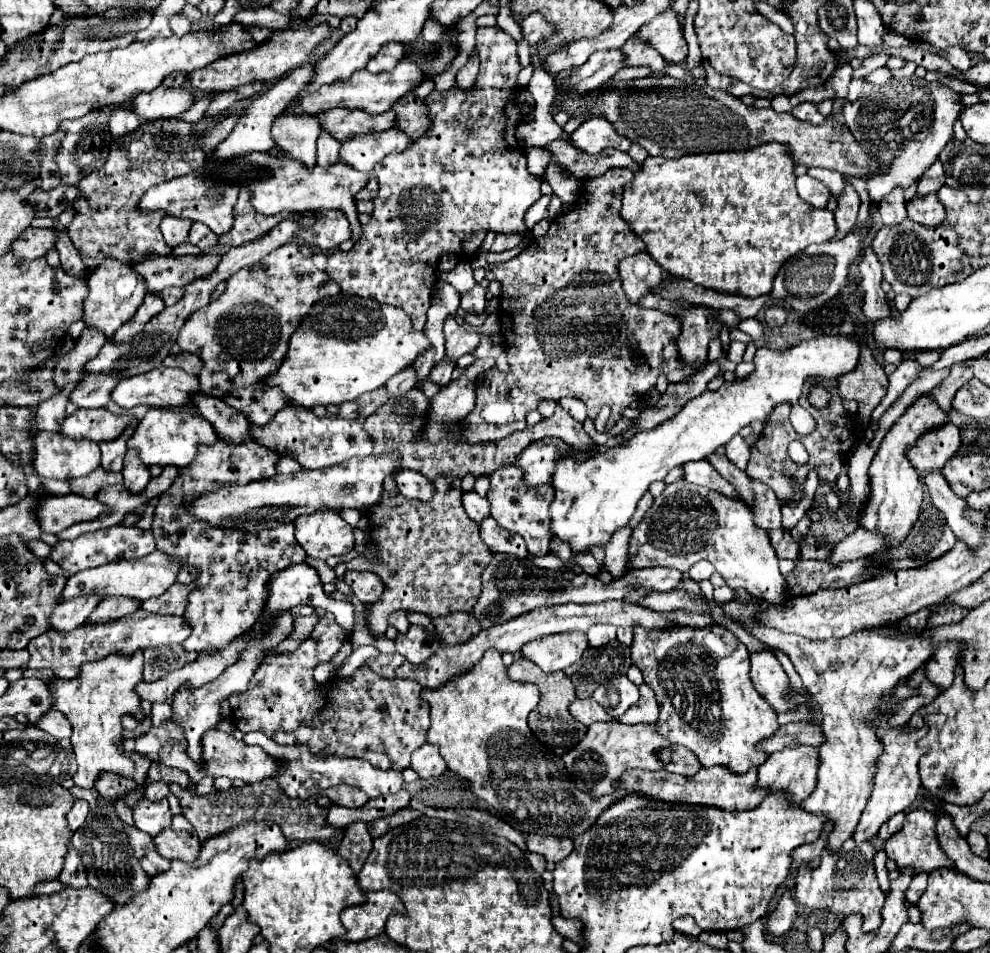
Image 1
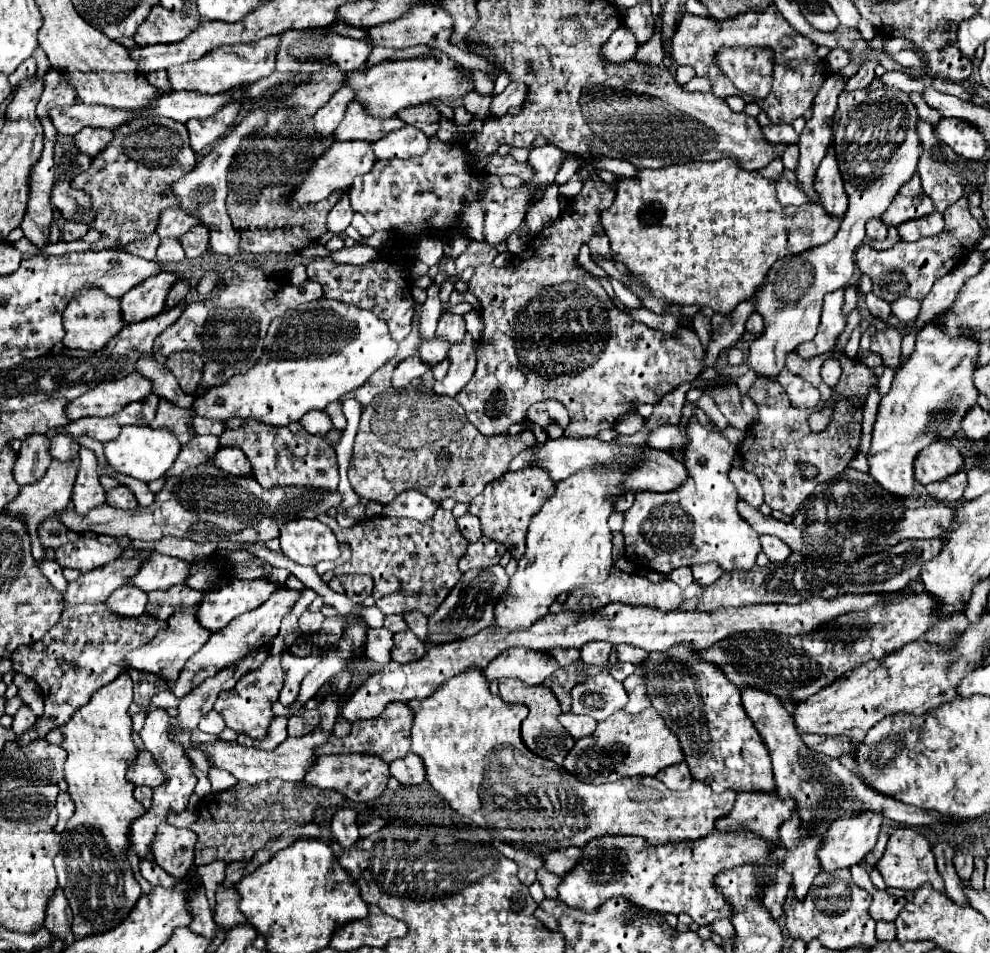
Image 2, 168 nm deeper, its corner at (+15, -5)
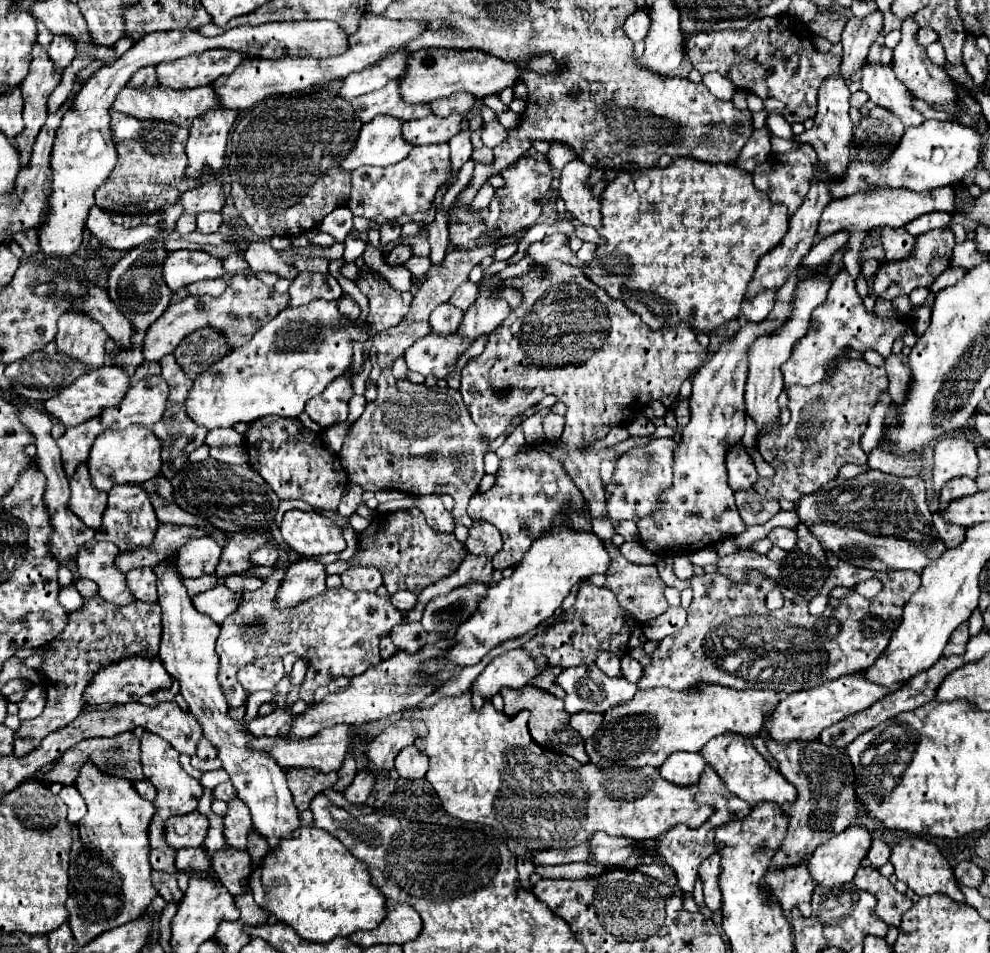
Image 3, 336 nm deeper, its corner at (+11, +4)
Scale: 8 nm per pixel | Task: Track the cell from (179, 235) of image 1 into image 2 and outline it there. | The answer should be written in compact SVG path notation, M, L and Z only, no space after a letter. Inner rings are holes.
M169 207L161 213L161 219L157 223L157 235L161 239L165 237L173 237L179 239L187 229L191 229L193 225L197 225L199 221L191 215L187 215L185 211L181 211L179 207Z

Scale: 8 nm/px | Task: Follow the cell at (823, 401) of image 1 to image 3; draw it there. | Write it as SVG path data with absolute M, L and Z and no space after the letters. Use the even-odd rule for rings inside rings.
M843 268L837 278L831 282L829 296L825 304L821 304L811 314L811 326L807 334L793 346L791 358L783 366L785 376L785 388L789 386L813 386L815 383L825 382L833 368L837 368L837 360L845 358L849 350L865 352L875 350L883 358L891 354L893 342L897 338L903 338L907 334L907 326L911 324L911 318L881 318L873 312L865 312L863 300L855 290L855 280L849 276L849 272Z

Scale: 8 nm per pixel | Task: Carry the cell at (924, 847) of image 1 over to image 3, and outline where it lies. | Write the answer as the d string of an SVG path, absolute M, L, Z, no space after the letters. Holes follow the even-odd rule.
M905 838L899 844L895 844L889 862L895 866L895 876L905 882L917 896L931 896L931 894L945 894L949 898L953 898L955 902L965 902L963 892L959 890L955 876L953 876L953 868L947 862L945 856L941 856L941 852L937 850L935 844L923 840L923 838Z

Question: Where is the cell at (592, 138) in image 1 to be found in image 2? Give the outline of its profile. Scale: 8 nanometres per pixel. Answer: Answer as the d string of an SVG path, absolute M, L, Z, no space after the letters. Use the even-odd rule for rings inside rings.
M551 143L533 149L533 151L529 153L529 163L533 165L535 175L533 175L533 179L527 183L529 189L533 191L535 187L553 183L553 179L555 179L557 171L561 169L561 163L563 163L565 159L577 159L577 155L569 155L569 151L561 151L561 147L553 147Z

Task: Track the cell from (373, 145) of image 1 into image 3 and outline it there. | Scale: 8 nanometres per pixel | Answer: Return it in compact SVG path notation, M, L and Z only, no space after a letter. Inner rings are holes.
M429 114L427 118L405 122L403 136L413 146L443 144L443 142L449 142L455 134L461 132L463 120L465 120L465 116L461 116L461 114L451 114L451 116L445 116L445 118L437 118L435 114Z

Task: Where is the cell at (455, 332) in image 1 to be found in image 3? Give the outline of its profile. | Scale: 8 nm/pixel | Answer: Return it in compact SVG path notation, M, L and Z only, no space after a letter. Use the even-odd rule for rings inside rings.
M467 280L467 282L463 282L463 284L455 290L455 294L453 294L453 298L449 300L449 304L457 306L457 308L461 308L461 310L467 310L467 308L473 304L475 298L477 298L477 284L473 284L471 280Z

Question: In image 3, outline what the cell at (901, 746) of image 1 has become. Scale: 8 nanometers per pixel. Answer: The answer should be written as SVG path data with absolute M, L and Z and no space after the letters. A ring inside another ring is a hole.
M847 828L835 834L829 842L817 846L807 860L807 870L817 886L837 888L849 884L867 856L871 846L871 834L867 828Z

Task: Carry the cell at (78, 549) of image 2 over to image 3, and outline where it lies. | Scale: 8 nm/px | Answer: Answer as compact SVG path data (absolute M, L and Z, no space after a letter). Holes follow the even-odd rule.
M87 542L77 554L77 566L81 578L89 578L99 584L99 596L105 602L127 606L135 602L133 594L129 594L129 586L125 582L125 574L121 574L115 566L119 550L109 542Z

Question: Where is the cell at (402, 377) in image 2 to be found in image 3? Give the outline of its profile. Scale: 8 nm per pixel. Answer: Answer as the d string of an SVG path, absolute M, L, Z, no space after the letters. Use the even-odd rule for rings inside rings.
M431 332L409 346L403 358L411 372L419 372L425 378L435 376L437 380L445 380L449 378L457 360L471 348L471 344L473 342L465 342L465 338L461 338L457 332L447 336Z

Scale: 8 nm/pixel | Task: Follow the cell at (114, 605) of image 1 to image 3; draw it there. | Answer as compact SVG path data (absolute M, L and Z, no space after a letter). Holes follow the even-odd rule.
M131 570L127 574L127 584L133 592L133 596L141 602L157 602L157 588L155 588L155 578L153 570Z

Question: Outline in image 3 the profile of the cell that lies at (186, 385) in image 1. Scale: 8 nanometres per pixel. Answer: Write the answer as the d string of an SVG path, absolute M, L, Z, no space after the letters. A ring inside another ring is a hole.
M101 366L99 370L93 370L89 374L79 376L77 380L73 380L69 386L61 388L53 398L45 400L45 410L55 416L61 424L65 426L77 426L81 422L87 422L89 418L95 418L97 414L101 414L101 410L105 410L105 406L115 406L117 402L121 402L121 398L127 394L129 390L129 376L117 368L117 366Z

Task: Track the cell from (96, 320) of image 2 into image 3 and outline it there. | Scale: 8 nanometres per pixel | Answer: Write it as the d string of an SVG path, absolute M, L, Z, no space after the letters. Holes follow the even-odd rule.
M63 314L57 324L55 344L57 352L67 354L81 364L99 368L105 364L105 330L83 314Z

